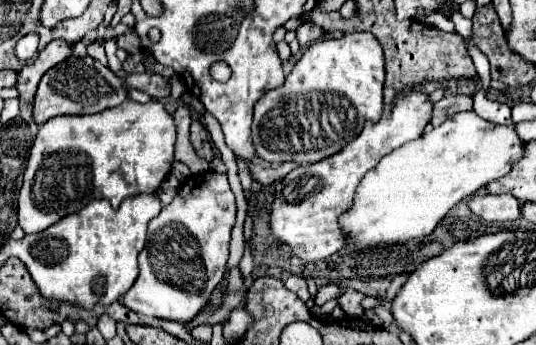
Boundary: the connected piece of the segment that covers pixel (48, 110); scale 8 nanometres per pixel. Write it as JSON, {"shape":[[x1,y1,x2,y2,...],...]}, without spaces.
{"shape":[[75,45,73,53,77,53,77,55,71,55,69,59,65,59,65,63,51,67,43,75,37,95,35,95,35,107,33,107,33,119,37,125,41,125,47,119,57,117,57,115,99,113,109,107,117,107,119,103,129,99,129,91,127,91,123,79,117,77,109,67,105,67,99,61,85,55,83,51,85,51,83,45]]}

